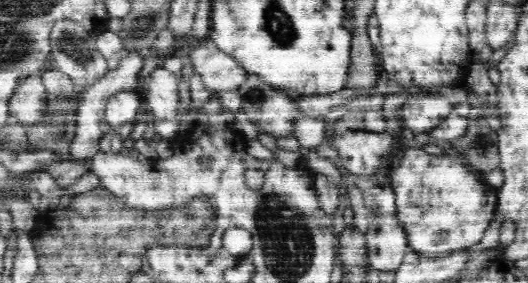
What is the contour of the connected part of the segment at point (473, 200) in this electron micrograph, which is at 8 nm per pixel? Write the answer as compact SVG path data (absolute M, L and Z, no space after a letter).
M418 146L405 150L397 167L391 167L385 184L394 191L396 213L399 225L406 231L409 248L426 258L444 256L455 250L468 249L478 244L492 216L497 210L497 192L499 188L482 183L462 161L452 157L426 154L424 150L416 150Z

